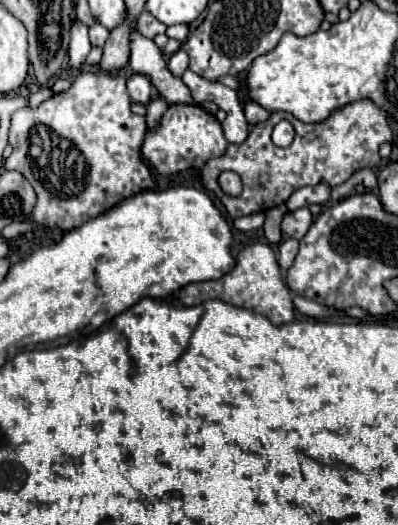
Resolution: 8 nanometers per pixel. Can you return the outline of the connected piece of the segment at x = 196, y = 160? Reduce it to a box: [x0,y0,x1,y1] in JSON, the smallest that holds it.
[140,106,228,176]

